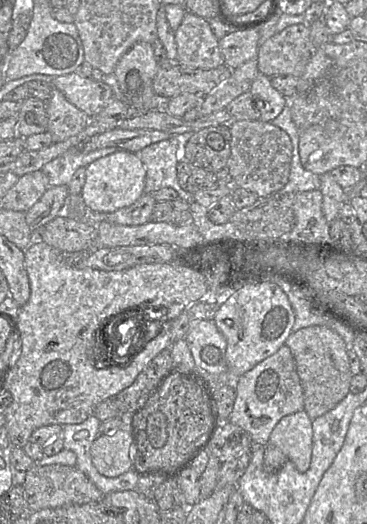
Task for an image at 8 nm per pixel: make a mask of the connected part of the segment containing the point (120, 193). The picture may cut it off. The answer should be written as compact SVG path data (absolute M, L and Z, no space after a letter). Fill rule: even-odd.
M118 150L86 166L86 179L81 191L84 204L95 212L112 213L132 205L144 194L146 169L132 152Z

